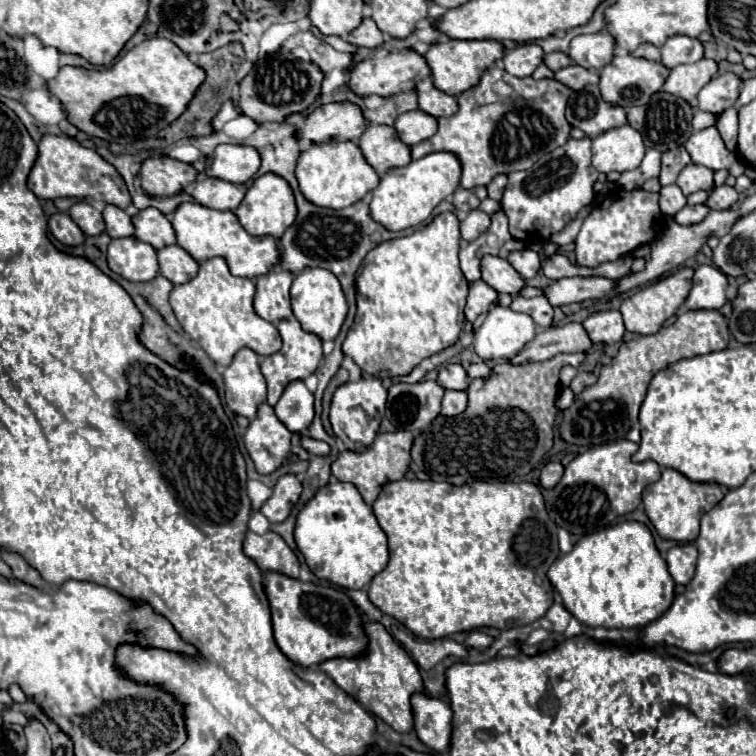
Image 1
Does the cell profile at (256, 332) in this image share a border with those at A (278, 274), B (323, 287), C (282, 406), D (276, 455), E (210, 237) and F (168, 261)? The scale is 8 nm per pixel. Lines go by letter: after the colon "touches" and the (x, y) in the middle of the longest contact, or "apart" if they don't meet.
A: touches (256, 311)
B: apart
C: apart
D: apart
E: touches (228, 267)
F: touches (191, 278)

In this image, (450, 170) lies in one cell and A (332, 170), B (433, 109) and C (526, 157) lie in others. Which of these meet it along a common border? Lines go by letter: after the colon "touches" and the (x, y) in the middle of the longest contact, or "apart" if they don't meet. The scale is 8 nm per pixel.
A: touches (376, 187)
B: apart
C: touches (447, 151)

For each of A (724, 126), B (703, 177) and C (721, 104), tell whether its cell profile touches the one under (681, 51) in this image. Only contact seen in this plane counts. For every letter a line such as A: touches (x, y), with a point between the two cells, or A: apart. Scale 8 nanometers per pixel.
A: apart
B: apart
C: apart

